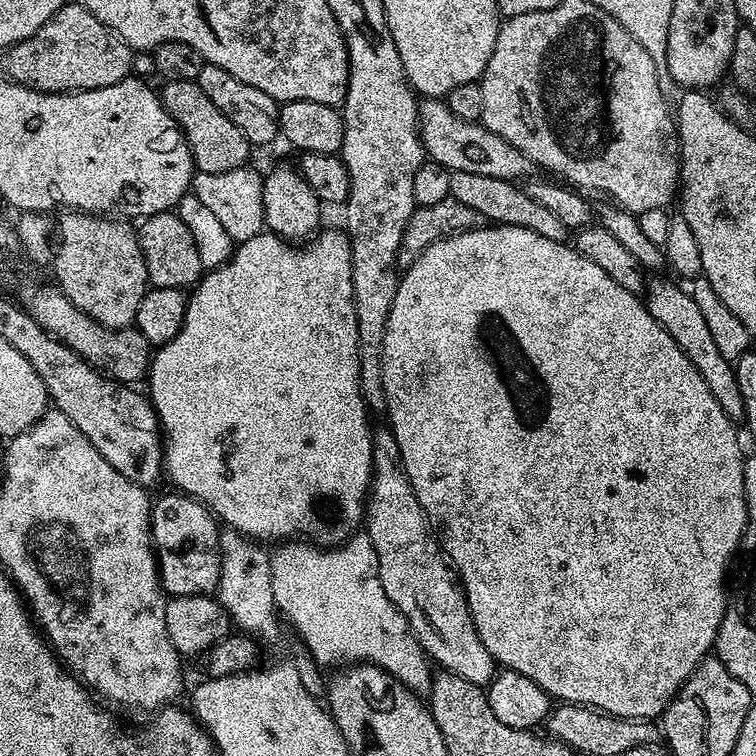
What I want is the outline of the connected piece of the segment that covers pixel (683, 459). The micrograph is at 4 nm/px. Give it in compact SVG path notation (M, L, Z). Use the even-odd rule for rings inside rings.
M492 224L492 225L491 225L491 226L485 226L485 227L483 227L483 228L475 228L475 229L474 229L474 230L470 230L470 231L469 231L469 232L463 232L463 233L462 233L462 234L458 234L458 235L457 235L457 236L447 236L447 238L446 238L446 239L444 239L444 240L439 240L439 241L438 241L438 242L434 242L434 243L433 243L433 244L432 244L432 245L430 245L430 246L429 246L429 247L428 247L428 248L427 248L427 250L425 250L425 252L424 252L424 253L422 253L422 255L421 255L421 256L419 256L419 258L417 258L417 259L416 259L416 260L415 260L415 262L414 262L414 263L412 263L412 265L411 265L411 266L409 266L409 267L408 267L408 268L406 268L406 269L403 269L403 272L402 272L402 275L401 275L401 276L400 276L400 285L398 285L398 287L396 287L396 293L395 293L395 294L394 294L394 306L390 306L390 318L386 318L386 338L385 338L385 339L384 339L384 341L383 341L383 342L382 342L382 386L383 386L383 387L384 387L384 406L385 406L385 409L386 409L386 417L387 417L387 416L388 416L388 420L389 420L389 421L388 421L388 420L387 420L387 423L388 423L388 424L389 424L389 425L390 425L390 427L391 427L391 430L392 430L392 433L393 433L393 434L394 434L394 438L395 438L395 439L396 439L396 441L397 441L397 442L398 442L398 450L399 450L399 451L400 451L400 461L401 461L401 462L402 462L402 466L403 466L403 467L404 467L404 472L405 472L405 474L407 474L407 475L408 475L408 481L409 481L409 482L410 482L410 486L411 486L411 487L412 487L412 489L413 489L413 490L414 490L414 494L415 494L415 495L416 495L416 497L417 497L417 498L418 498L418 502L419 502L419 503L420 503L420 505L421 505L421 506L422 506L422 510L423 510L423 511L424 511L424 515L425 515L425 516L427 516L427 517L428 517L428 519L429 519L429 521L431 521L431 523L432 523L432 524L433 524L433 525L435 525L435 528L434 528L434 532L435 532L435 535L436 535L436 536L437 536L437 537L438 537L438 543L439 543L439 545L440 545L440 547L441 547L441 549L442 549L442 551L443 551L443 553L444 553L444 555L445 555L445 557L447 557L447 559L448 559L448 560L449 560L449 561L450 561L450 564L451 564L451 567L452 567L452 568L453 568L453 569L454 569L454 572L455 572L455 575L456 575L456 576L457 576L457 577L458 577L458 580L459 580L459 583L460 583L460 584L461 584L461 585L462 585L462 587L463 587L463 590L464 590L464 596L465 596L465 598L467 598L467 600L468 600L468 613L469 613L469 614L471 614L471 615L472 615L472 621L473 621L473 622L474 622L474 626L475 626L475 627L476 627L476 629L477 629L477 630L478 630L478 638L482 638L482 646L486 646L486 650L490 650L490 654L491 654L491 655L492 655L492 656L493 656L493 658L494 658L494 659L496 659L496 663L497 663L497 665L500 665L500 666L503 666L503 667L504 667L504 668L505 668L505 669L507 669L507 671L510 671L510 672L517 672L517 673L518 673L518 674L526 674L526 678L530 678L530 679L531 679L531 680L532 680L532 681L534 681L534 683L535 683L535 684L537 684L537 685L538 685L538 686L542 686L542 690L546 690L546 691L547 691L547 692L548 692L548 695L549 695L549 696L551 696L551 697L553 697L553 698L555 698L555 699L556 699L556 700L557 700L557 701L560 701L560 702L567 702L567 703L569 703L569 704L583 704L583 705L585 705L585 706L587 706L587 707L589 707L589 708L599 708L599 709L600 709L600 711L602 711L602 712L609 712L609 713L610 713L610 714L611 714L611 715L612 715L612 716L622 716L622 717L624 717L624 719L626 719L626 720L648 720L648 719L649 719L649 718L659 718L659 717L661 717L661 716L663 716L663 714L664 714L664 707L665 707L665 706L667 706L667 705L668 705L668 702L669 702L669 700L672 700L672 699L674 699L674 697L676 697L676 691L678 691L678 690L679 690L679 688L681 688L681 686L682 686L682 685L683 685L683 684L684 684L684 683L685 683L685 682L686 682L686 678L690 678L690 674L691 674L691 673L692 673L692 672L693 672L693 671L694 671L694 670L695 670L695 668L697 668L697 666L698 666L698 665L700 665L700 663L702 663L702 661L704 661L704 659L706 659L706 657L707 657L707 656L708 656L708 655L709 655L709 653L711 653L711 652L712 652L712 651L713 651L713 648L714 648L714 645L715 645L715 642L716 642L716 631L717 631L717 630L718 630L718 629L719 629L719 628L720 628L720 623L721 623L721 622L722 622L722 618L723 618L723 617L724 617L724 605L725 605L725 603L726 603L726 588L725 588L725 592L724 592L724 571L726 571L726 570L727 570L727 568L728 568L728 559L730 559L730 558L731 558L731 556L732 556L732 555L734 555L734 554L735 554L735 552L736 552L736 555L737 555L737 552L738 552L738 549L739 549L739 548L740 548L740 540L741 540L741 538L742 538L742 537L744 537L744 527L746 527L746 525L748 525L748 511L747 511L747 510L746 510L746 498L745 498L745 497L744 497L744 462L745 462L745 459L746 459L746 452L743 452L743 450L742 450L742 449L740 449L740 440L739 440L739 438L738 438L738 437L736 437L736 428L737 428L737 425L736 425L736 424L735 424L735 423L734 423L734 421L732 421L732 420L731 420L731 418L730 418L730 417L728 417L728 416L727 416L727 414L725 414L725 413L724 413L724 411L723 411L723 410L722 410L722 406L718 406L718 398L714 398L714 394L710 394L710 386L706 386L706 382L705 382L705 381L704 381L704 379L703 379L703 378L702 378L702 374L698 374L698 370L697 370L697 369L696 369L696 367L695 367L695 366L694 366L694 362L690 362L690 358L686 358L686 354L682 354L682 350L681 350L681 349L680 349L680 347L679 347L679 346L678 346L678 342L674 342L674 338L670 338L670 334L666 334L666 330L662 330L662 326L661 326L661 325L660 325L660 324L659 324L659 322L657 322L657 320L655 320L655 318L654 318L654 317L652 317L652 315L650 315L650 314L649 314L649 312L648 312L648 309L647 309L647 307L646 307L646 304L645 304L645 301L644 301L644 300L643 300L643 299L641 299L641 297L640 297L640 296L639 296L639 295L637 295L637 293L635 293L635 292L631 292L631 291L630 291L630 290L626 290L626 289L625 289L625 288L623 288L623 287L622 287L622 286L618 286L618 282L614 282L614 278L610 278L610 274L606 274L606 270L602 270L602 266L594 266L594 262L590 262L590 258L582 258L582 254L578 254L578 253L577 253L577 252L576 252L576 249L575 249L575 247L573 247L573 245L572 245L572 244L571 244L571 243L568 243L568 242L550 242L550 238L542 238L542 234L534 234L534 230L526 230L526 229L525 229L525 228L523 228L523 227L522 227L522 226L510 226L510 225L509 225L509 224Z

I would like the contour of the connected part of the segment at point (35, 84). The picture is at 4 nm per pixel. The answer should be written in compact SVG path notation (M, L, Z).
M65 2L30 38L12 44L3 53L4 68L9 80L25 84L39 92L85 92L91 88L114 86L133 71L133 49L90 10L75 2Z

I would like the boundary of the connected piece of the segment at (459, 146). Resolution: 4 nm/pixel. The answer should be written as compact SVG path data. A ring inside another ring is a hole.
M421 99L418 104L418 119L420 140L424 143L427 159L438 162L451 173L482 174L486 178L502 178L513 182L523 181L533 175L533 162L526 158L526 154L522 154L522 150L498 138L498 134L485 128L483 123L458 118L458 114L451 112L443 99Z

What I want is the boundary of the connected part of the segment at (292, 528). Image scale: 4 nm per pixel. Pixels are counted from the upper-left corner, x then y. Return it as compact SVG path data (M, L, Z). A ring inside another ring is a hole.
M325 227L317 231L303 246L297 246L295 243L283 240L276 233L262 231L254 238L239 241L235 245L232 256L224 263L221 268L214 268L205 271L201 275L198 283L191 289L188 296L188 305L184 321L180 327L180 332L170 338L170 342L159 345L151 357L148 374L146 377L146 395L152 402L152 408L156 412L156 417L160 419L162 429L162 443L164 445L164 466L163 471L166 476L173 480L175 487L185 496L191 496L192 499L200 501L205 508L209 509L217 521L223 522L227 527L234 528L248 536L251 540L257 542L268 542L264 540L276 540L275 542L288 542L293 538L303 538L307 543L321 548L335 548L345 544L347 540L352 539L361 531L362 525L366 520L366 505L368 503L368 493L372 486L372 437L374 435L373 425L368 425L369 409L364 402L364 396L360 392L360 359L358 358L358 318L356 317L356 307L354 306L354 282L352 281L352 247L348 241L347 231L336 228Z

